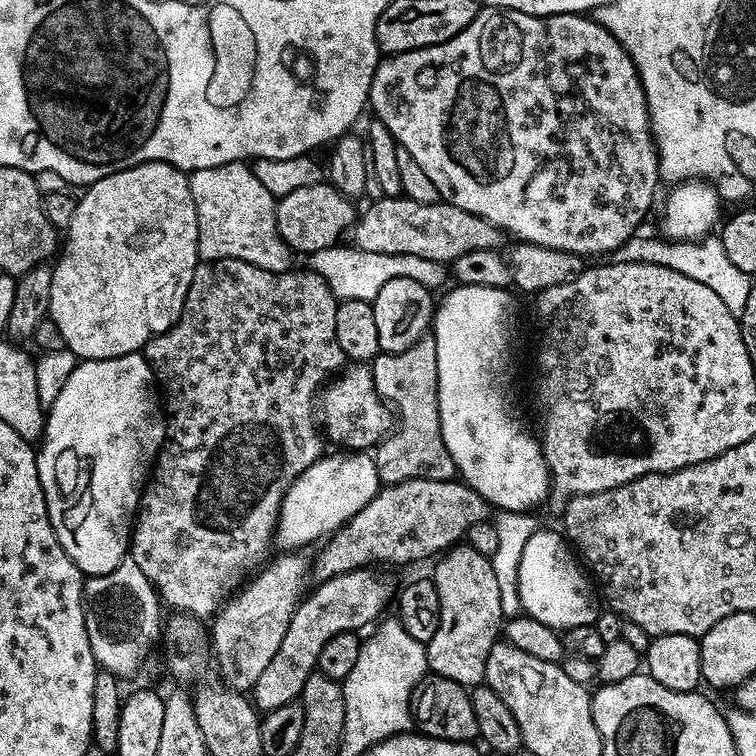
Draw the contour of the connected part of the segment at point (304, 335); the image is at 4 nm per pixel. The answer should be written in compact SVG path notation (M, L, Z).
M238 258L205 260L197 263L194 278L190 282L190 290L184 299L182 314L168 332L163 332L161 336L153 336L142 349L142 355L148 359L155 383L162 393L162 412L166 417L166 423L164 444L160 447L154 467L140 493L140 510L136 513L136 523L132 530L130 557L152 583L159 599L167 607L169 604L169 609L189 612L191 616L201 618L215 617L233 590L245 579L244 574L248 568L255 569L265 563L269 555L268 547L271 549L274 544L276 523L280 517L280 504L284 501L286 490L315 460L325 455L325 441L318 435L318 416L314 411L314 405L317 403L321 389L346 364L346 358L338 346L338 338L334 330L338 301L323 278L316 272L296 271L262 270Z

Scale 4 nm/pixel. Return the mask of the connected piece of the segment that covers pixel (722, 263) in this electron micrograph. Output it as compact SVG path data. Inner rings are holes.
M710 234L699 241L669 241L656 238L642 238L643 235L632 236L611 253L611 261L621 264L622 262L644 262L646 264L656 264L666 266L672 270L685 274L688 278L693 278L694 282L702 282L702 286L710 286L718 298L739 318L742 310L746 310L746 298L750 298L750 290L754 287L754 280L749 273L738 270L734 262L730 262L725 254L725 247L722 246L719 235Z

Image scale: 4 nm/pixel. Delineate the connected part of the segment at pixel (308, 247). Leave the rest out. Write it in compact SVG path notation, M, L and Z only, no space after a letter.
M327 182L314 186L302 186L291 194L279 197L276 202L278 234L292 249L293 253L311 254L341 243L340 235L347 233L356 223L358 208L353 201Z

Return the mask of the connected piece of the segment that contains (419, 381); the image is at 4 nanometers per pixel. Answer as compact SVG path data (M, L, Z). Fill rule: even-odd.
M425 334L401 352L381 354L371 361L372 377L376 393L394 409L398 426L376 445L374 459L380 475L381 485L387 486L406 482L407 480L450 480L457 475L454 458L450 458L450 450L446 450L446 442L442 438L442 426L438 414L438 350L435 335Z

